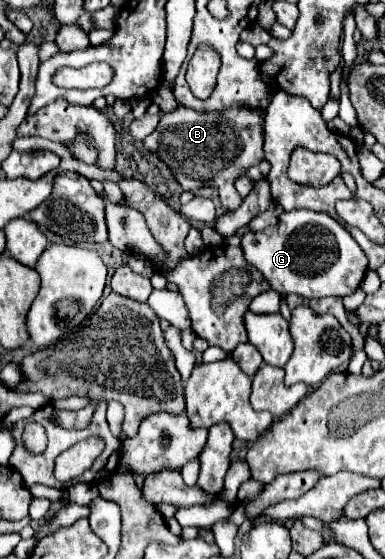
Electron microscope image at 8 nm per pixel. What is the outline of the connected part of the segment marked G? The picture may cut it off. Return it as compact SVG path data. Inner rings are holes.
M304 208L282 212L278 224L262 232L246 232L242 236L242 248L248 262L252 262L270 282L272 290L282 296L290 292L304 298L346 296L360 286L368 270L366 254L342 224L324 212Z

